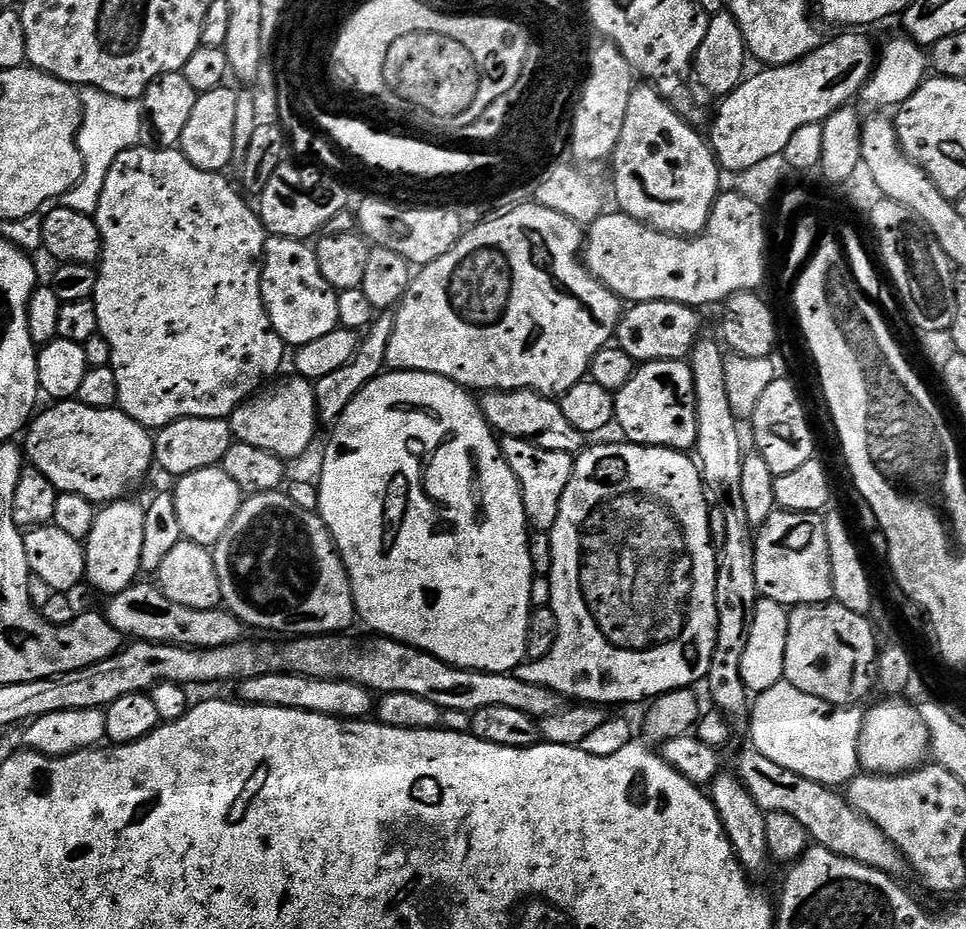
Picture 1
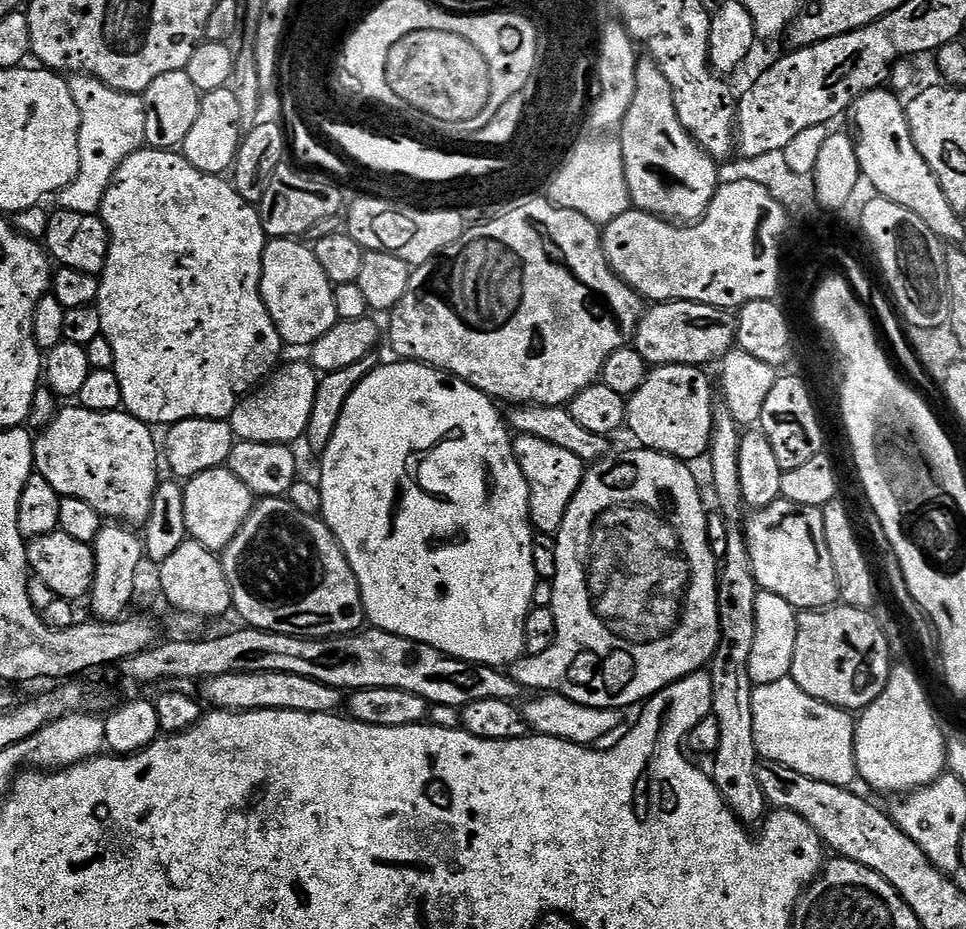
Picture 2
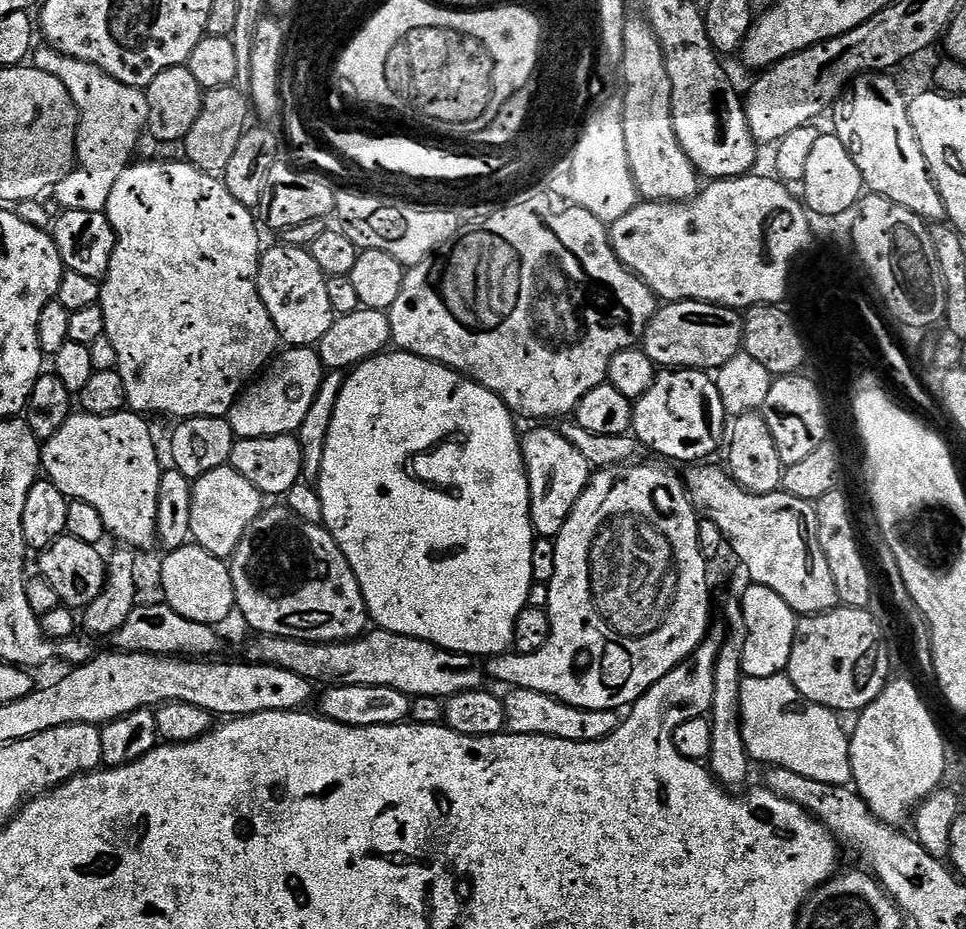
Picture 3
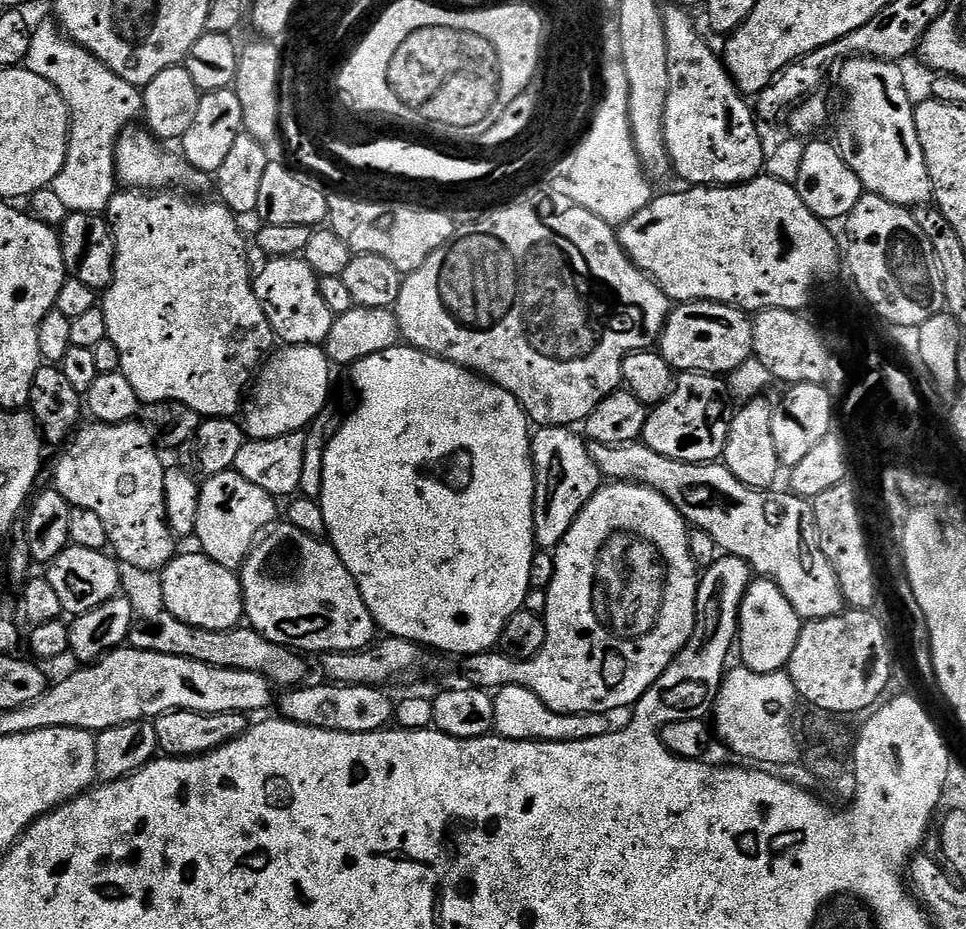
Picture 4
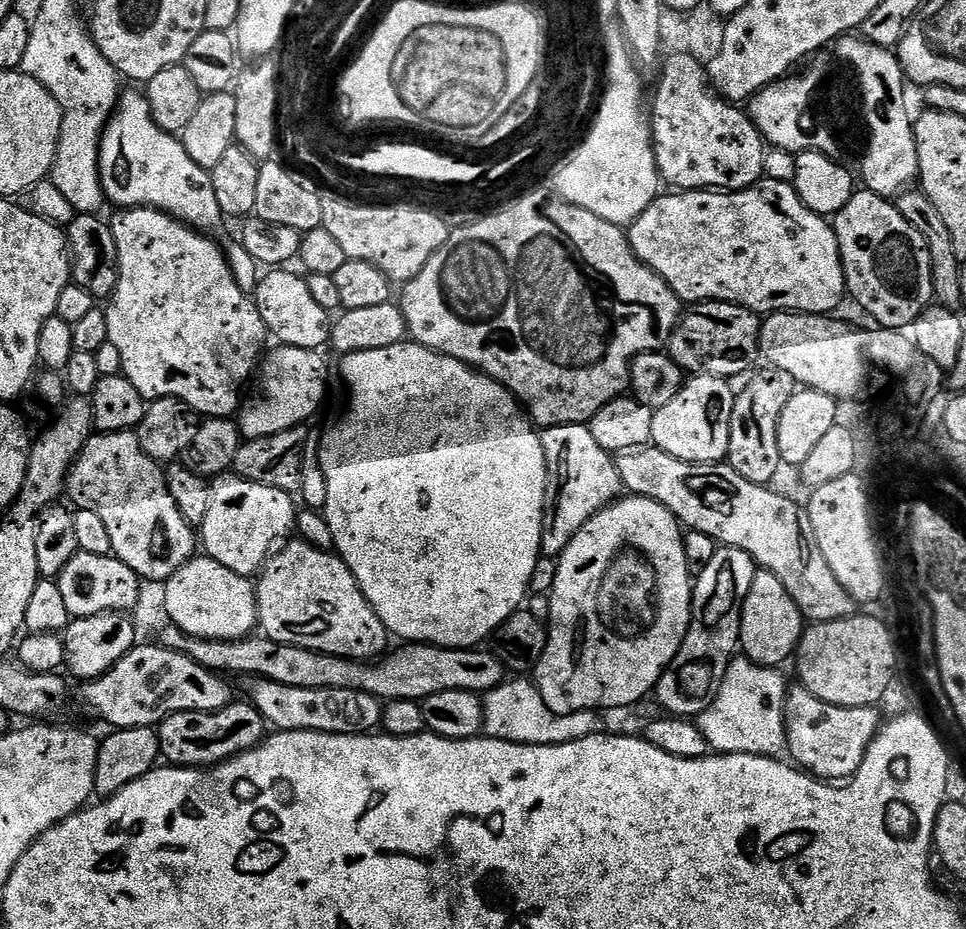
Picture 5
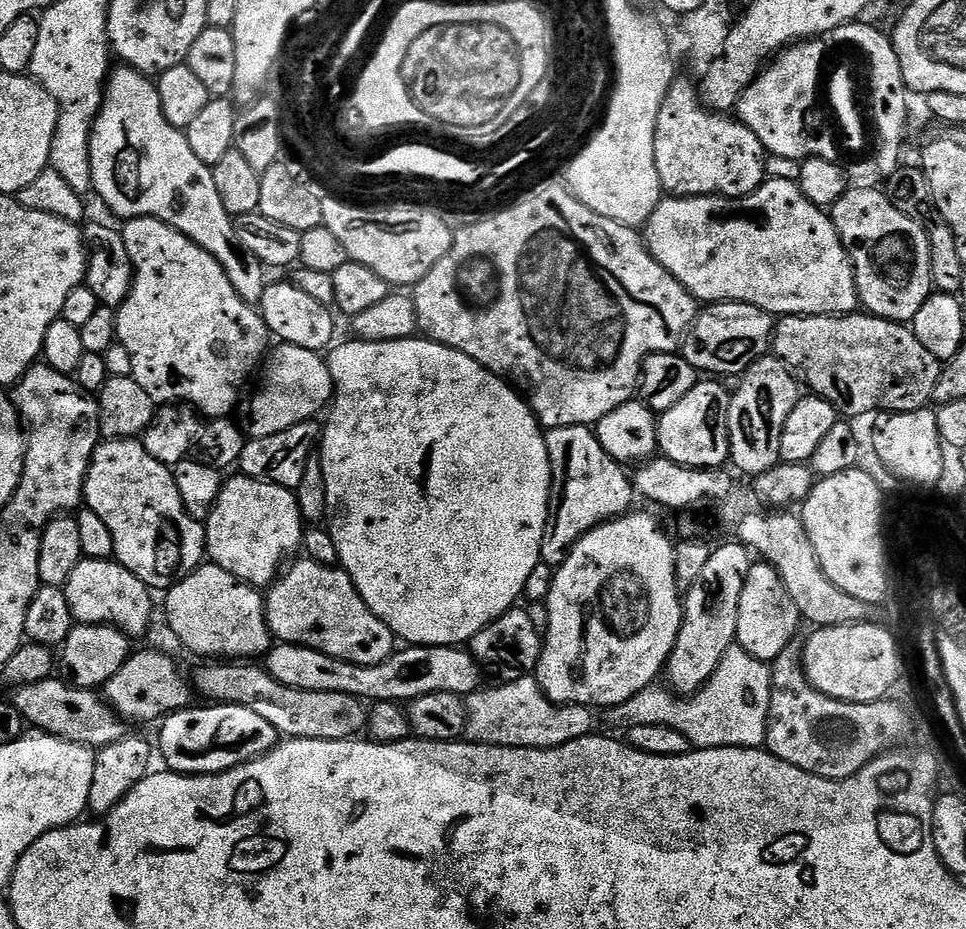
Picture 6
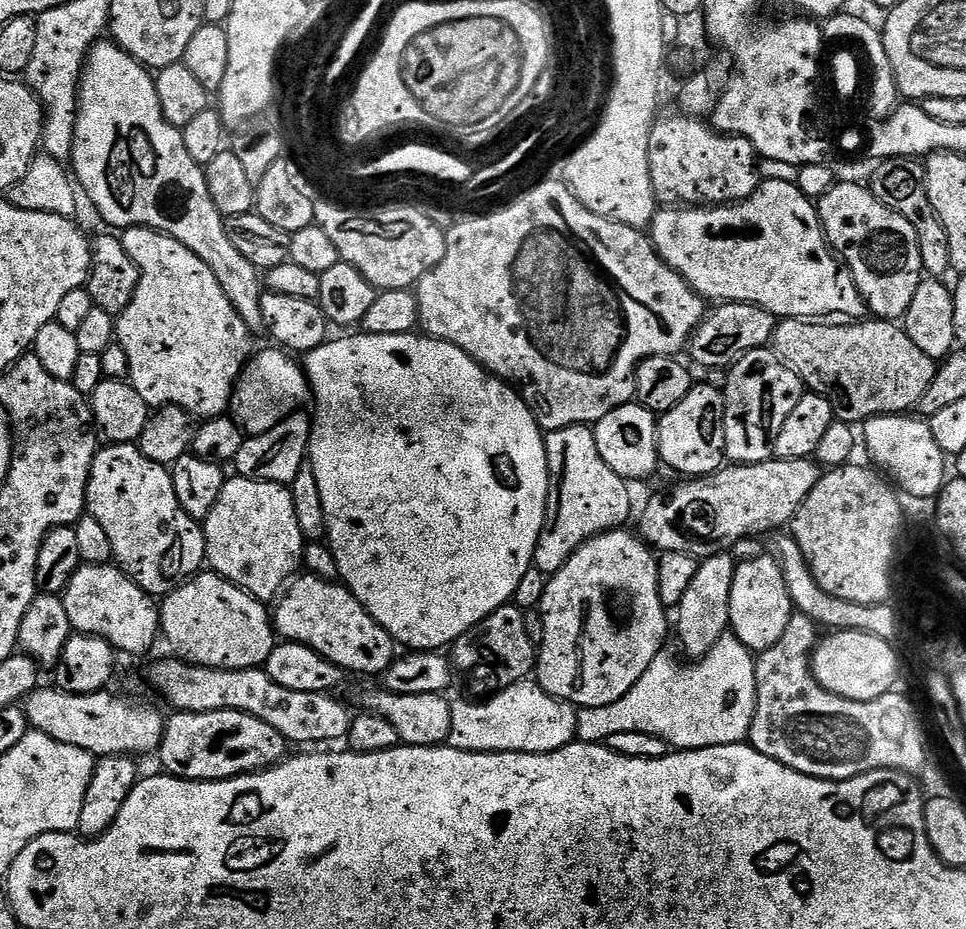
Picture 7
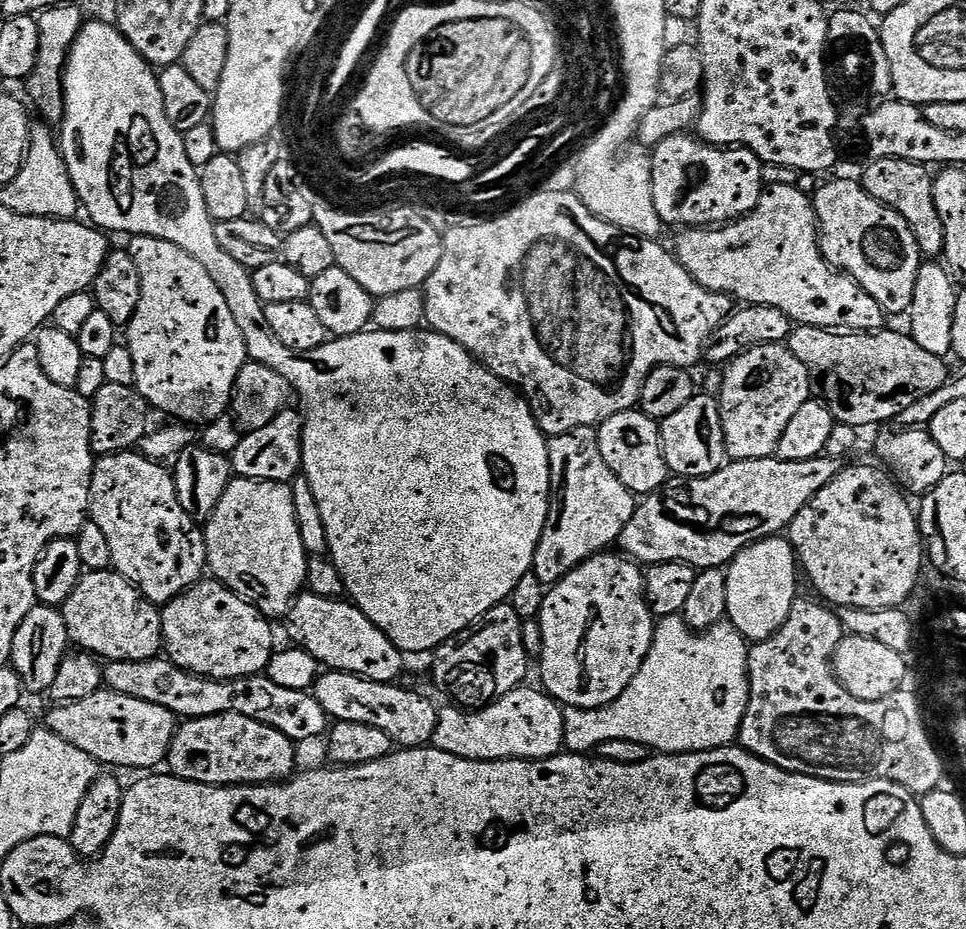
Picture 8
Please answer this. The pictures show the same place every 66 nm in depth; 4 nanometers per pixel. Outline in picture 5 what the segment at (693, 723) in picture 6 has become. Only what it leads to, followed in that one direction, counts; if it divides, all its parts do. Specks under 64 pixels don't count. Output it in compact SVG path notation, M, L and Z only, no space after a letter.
M739 658L740 660L733 659L731 663L727 665L728 669L723 669L722 675L718 680L718 687L715 689L714 695L711 697L712 705L701 714L700 720L698 719L698 727L700 733L704 736L706 743L708 744L709 749L716 754L731 754L737 756L738 754L754 754L755 756L771 756L775 757L776 752L785 747L784 743L784 698L786 695L786 683L779 676L779 671L776 668L763 668L761 664L754 664L751 660L747 658Z

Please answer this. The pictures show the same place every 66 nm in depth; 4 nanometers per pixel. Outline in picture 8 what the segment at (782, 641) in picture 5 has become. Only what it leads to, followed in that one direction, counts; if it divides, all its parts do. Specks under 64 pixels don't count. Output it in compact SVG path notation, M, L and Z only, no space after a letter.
M783 535L765 536L762 540L753 540L751 544L747 544L726 568L727 623L735 626L744 635L744 639L749 642L770 638L770 634L774 634L778 630L778 626L782 626L782 622L786 622L794 602L798 599L796 572L798 576L796 549L793 548L791 540Z

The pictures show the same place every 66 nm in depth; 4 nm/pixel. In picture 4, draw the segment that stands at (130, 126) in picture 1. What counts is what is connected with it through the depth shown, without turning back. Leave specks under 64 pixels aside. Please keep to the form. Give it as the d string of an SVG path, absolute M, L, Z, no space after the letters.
M51 19L33 27L30 50L23 67L38 78L46 78L62 94L68 107L68 149L66 162L50 187L69 212L107 213L118 191L116 144L124 129L144 110L141 89L126 83L114 70L94 58L81 44L75 44Z

